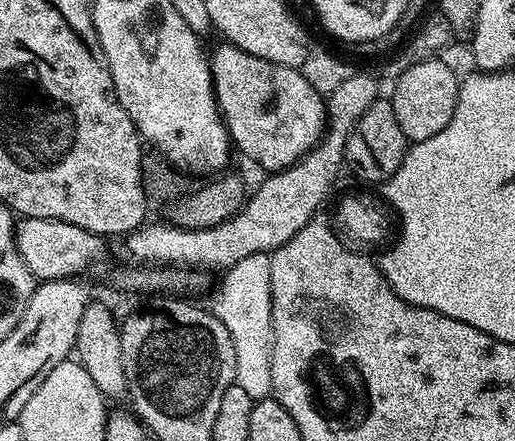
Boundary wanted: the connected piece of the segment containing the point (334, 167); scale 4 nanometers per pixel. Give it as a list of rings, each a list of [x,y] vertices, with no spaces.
[[[355,73],[326,99],[327,121],[317,145],[302,156],[297,163],[265,176],[258,192],[247,198],[238,214],[215,227],[189,231],[169,222],[147,222],[136,231],[125,236],[126,251],[135,255],[135,260],[146,265],[165,265],[179,269],[201,269],[203,272],[225,272],[236,261],[244,261],[252,253],[269,253],[284,241],[288,241],[308,225],[308,221],[319,211],[335,190],[338,174],[344,171],[348,137],[356,121],[364,115],[364,109],[380,98],[379,80],[373,75]]]

